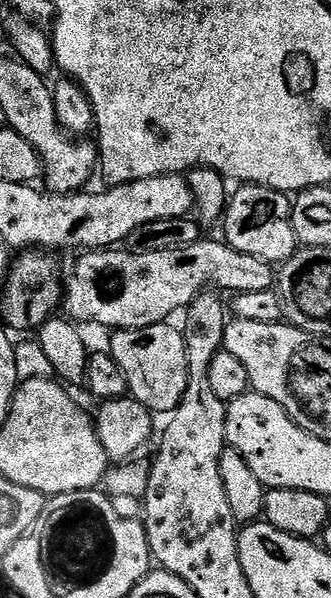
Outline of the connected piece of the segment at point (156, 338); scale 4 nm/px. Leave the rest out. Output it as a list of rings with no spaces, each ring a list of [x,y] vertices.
[[[166,322],[146,328],[127,328],[117,330],[107,345],[109,355],[119,362],[127,378],[129,396],[147,406],[154,414],[171,414],[179,406],[187,390],[187,350],[185,337],[180,327],[172,328]]]

